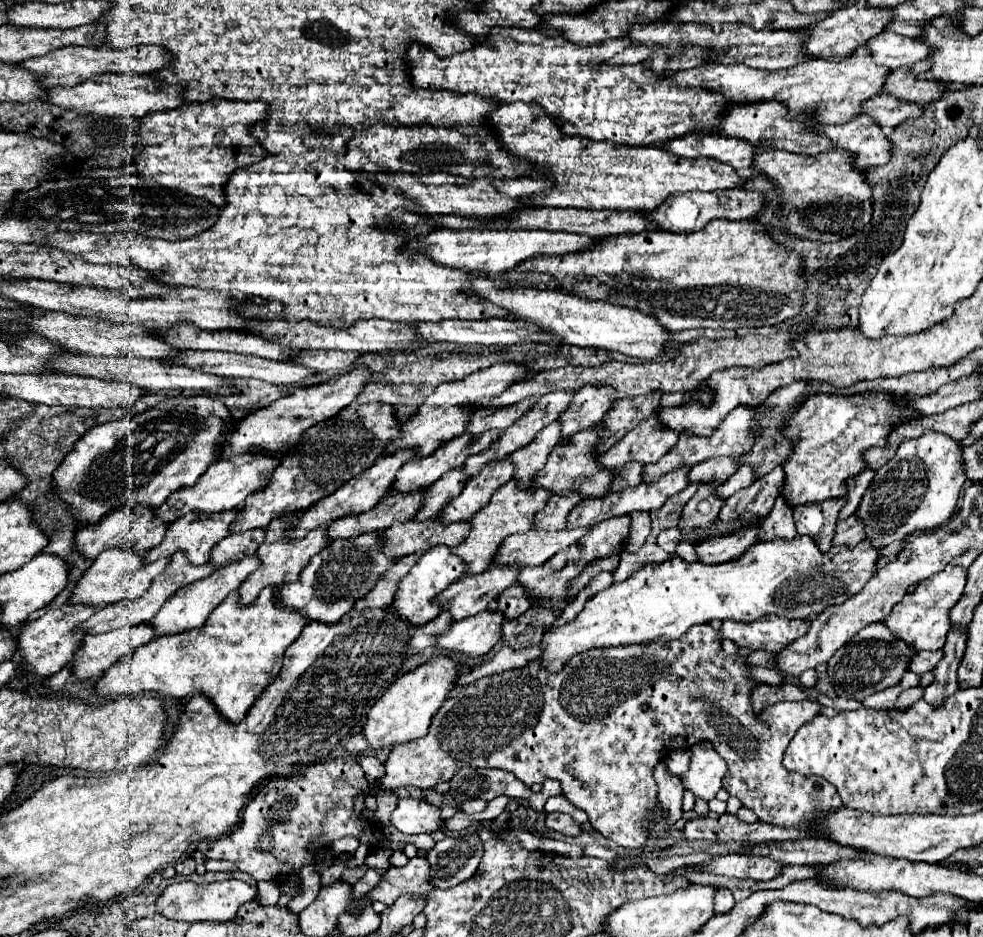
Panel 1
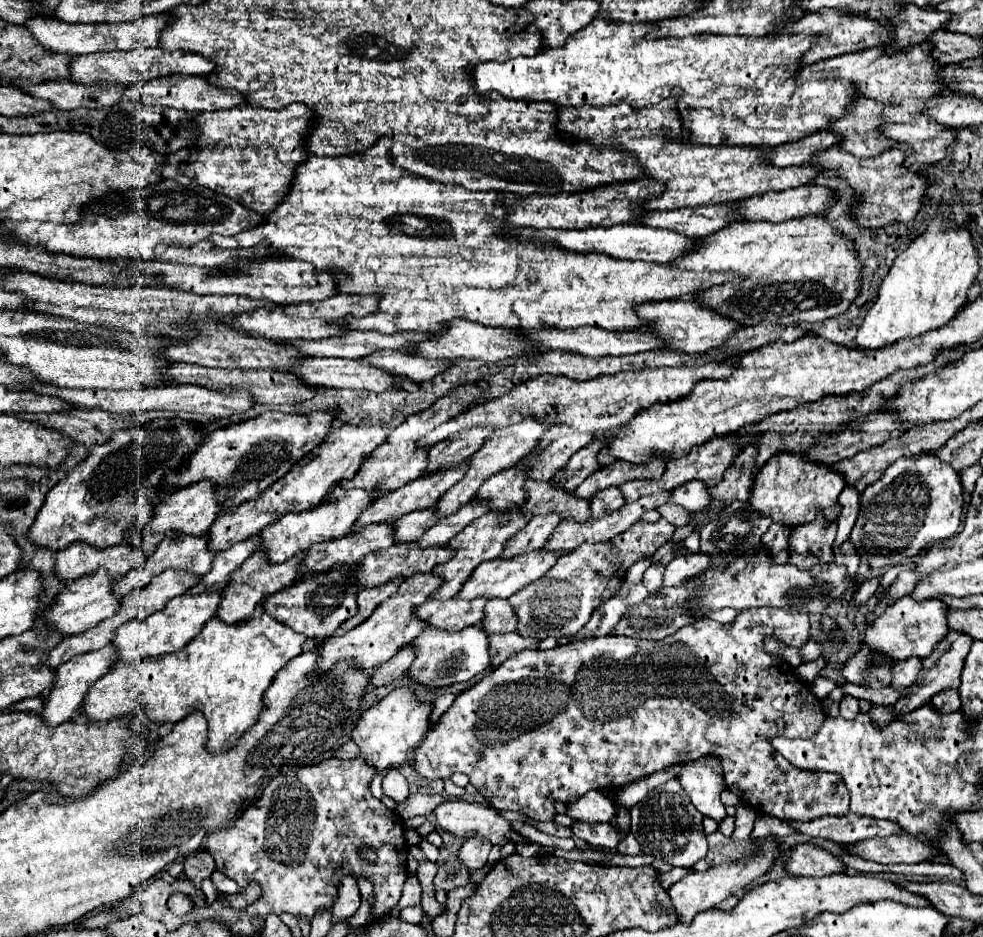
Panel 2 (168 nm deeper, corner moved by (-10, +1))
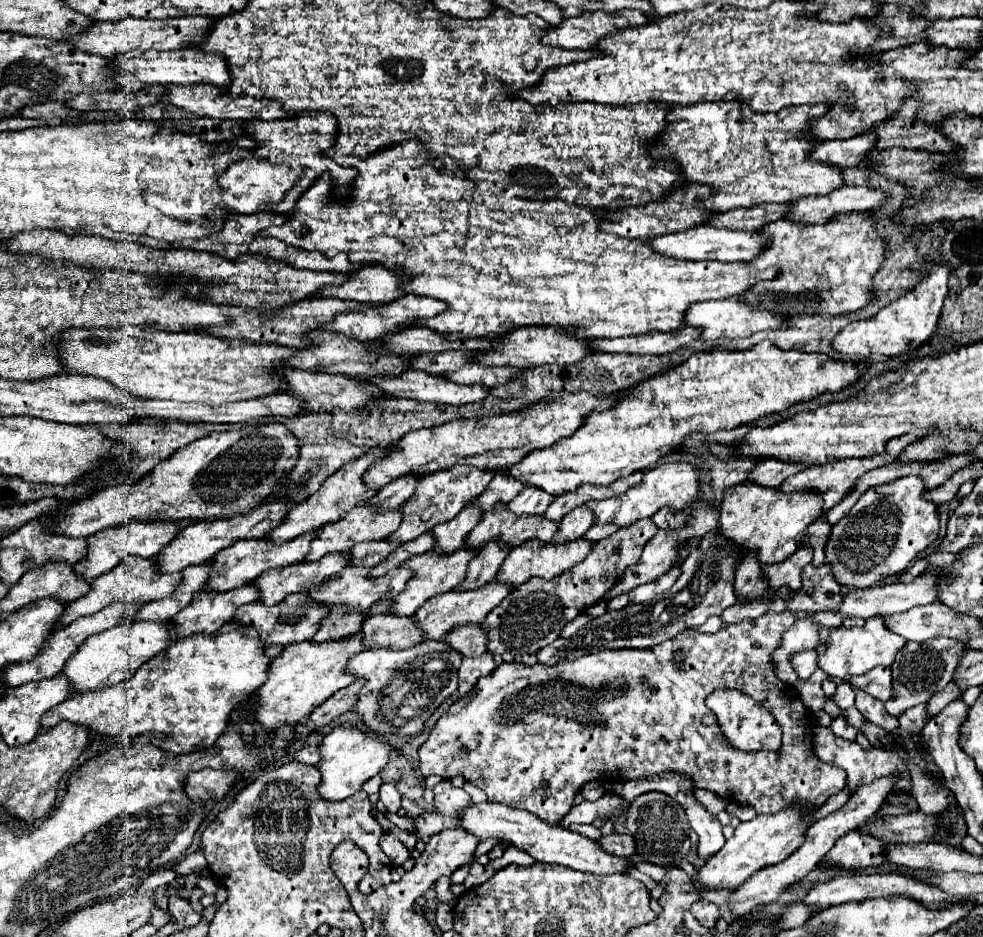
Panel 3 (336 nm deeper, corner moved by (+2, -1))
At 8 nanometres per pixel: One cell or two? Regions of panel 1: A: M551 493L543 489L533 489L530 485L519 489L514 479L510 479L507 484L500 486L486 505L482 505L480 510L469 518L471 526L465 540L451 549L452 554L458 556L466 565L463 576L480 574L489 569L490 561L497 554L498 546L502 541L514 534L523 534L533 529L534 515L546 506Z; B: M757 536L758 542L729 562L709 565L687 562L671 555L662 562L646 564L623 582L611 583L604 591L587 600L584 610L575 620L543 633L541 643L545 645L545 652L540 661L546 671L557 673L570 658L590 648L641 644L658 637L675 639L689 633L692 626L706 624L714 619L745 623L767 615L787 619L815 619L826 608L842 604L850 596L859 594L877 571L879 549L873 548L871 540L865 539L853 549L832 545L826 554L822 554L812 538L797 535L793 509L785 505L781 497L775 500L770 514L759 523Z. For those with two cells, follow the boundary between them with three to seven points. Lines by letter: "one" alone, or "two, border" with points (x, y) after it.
A: one
B: two, border (797, 535), (790, 539), (778, 536), (759, 541)

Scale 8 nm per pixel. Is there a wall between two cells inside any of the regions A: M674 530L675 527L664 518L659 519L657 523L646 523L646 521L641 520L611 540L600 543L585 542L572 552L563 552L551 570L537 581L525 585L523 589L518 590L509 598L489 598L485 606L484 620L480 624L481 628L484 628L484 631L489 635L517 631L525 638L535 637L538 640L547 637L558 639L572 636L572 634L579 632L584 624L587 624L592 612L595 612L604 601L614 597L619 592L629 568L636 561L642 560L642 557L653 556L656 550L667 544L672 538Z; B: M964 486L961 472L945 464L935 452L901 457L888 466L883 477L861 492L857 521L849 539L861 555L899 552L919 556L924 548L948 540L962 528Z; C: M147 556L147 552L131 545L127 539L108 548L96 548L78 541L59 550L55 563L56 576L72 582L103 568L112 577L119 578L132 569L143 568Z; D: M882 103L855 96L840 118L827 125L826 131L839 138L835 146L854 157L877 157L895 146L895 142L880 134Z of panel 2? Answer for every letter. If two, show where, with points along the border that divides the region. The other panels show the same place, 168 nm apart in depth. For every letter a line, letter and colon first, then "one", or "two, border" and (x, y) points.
A: two, border (508, 598), (507, 601), (515, 610), (518, 618), (516, 623), (517, 630)
B: one
C: one
D: one

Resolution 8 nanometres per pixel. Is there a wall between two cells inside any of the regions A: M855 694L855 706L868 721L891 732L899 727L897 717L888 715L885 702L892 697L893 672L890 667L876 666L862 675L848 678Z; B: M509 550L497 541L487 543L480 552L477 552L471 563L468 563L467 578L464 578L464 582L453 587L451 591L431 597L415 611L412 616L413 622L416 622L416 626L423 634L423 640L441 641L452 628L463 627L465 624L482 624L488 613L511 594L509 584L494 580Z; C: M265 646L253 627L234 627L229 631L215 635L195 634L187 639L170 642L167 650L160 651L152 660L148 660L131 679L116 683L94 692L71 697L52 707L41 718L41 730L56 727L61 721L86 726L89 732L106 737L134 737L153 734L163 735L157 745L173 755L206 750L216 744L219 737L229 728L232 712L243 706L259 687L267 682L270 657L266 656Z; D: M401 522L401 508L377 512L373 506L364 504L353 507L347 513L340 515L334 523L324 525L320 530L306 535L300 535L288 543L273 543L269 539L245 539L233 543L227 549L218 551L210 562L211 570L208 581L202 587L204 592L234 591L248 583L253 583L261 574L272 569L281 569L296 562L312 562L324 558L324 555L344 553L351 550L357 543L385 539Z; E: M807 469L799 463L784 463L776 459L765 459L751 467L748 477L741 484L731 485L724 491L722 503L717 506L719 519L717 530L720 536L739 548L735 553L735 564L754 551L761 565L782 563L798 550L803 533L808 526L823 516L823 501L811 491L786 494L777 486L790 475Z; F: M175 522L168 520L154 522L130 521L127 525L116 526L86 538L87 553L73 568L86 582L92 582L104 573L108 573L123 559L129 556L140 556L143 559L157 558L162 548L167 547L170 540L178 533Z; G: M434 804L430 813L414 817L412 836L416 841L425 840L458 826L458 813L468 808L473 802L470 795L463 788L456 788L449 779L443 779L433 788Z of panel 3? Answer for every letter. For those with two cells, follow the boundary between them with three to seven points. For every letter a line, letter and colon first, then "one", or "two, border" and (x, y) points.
A: two, border (852, 686), (864, 690), (874, 698), (884, 702)
B: two, border (493, 580), (474, 590), (462, 588), (453, 590)
C: one
D: two, border (317, 531), (310, 541), (308, 551), (303, 560)
E: two, border (744, 481), (760, 486), (776, 488)
F: one
G: one

